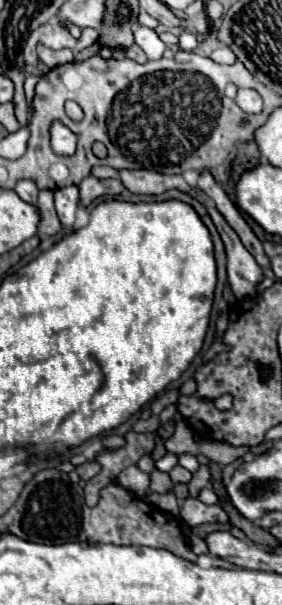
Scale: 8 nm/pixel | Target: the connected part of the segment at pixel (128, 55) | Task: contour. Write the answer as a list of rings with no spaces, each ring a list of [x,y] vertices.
[[[132,45],[130,49],[116,49],[116,51],[112,51],[112,59],[116,59],[116,61],[134,59],[136,63],[146,63],[146,61],[148,61],[146,53],[144,53],[138,45]]]

